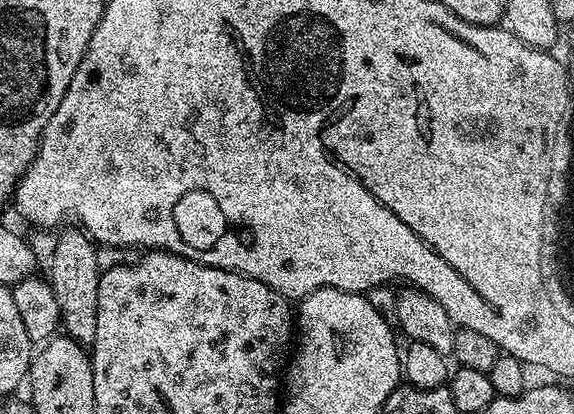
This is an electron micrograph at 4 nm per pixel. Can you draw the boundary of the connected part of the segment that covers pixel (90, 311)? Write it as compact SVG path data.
M65 227L60 234L56 240L56 249L52 252L50 275L54 298L58 298L60 328L63 335L69 336L71 340L76 340L82 346L91 346L94 330L98 330L98 282L102 271L102 263L96 257L98 248L92 237L79 227Z

